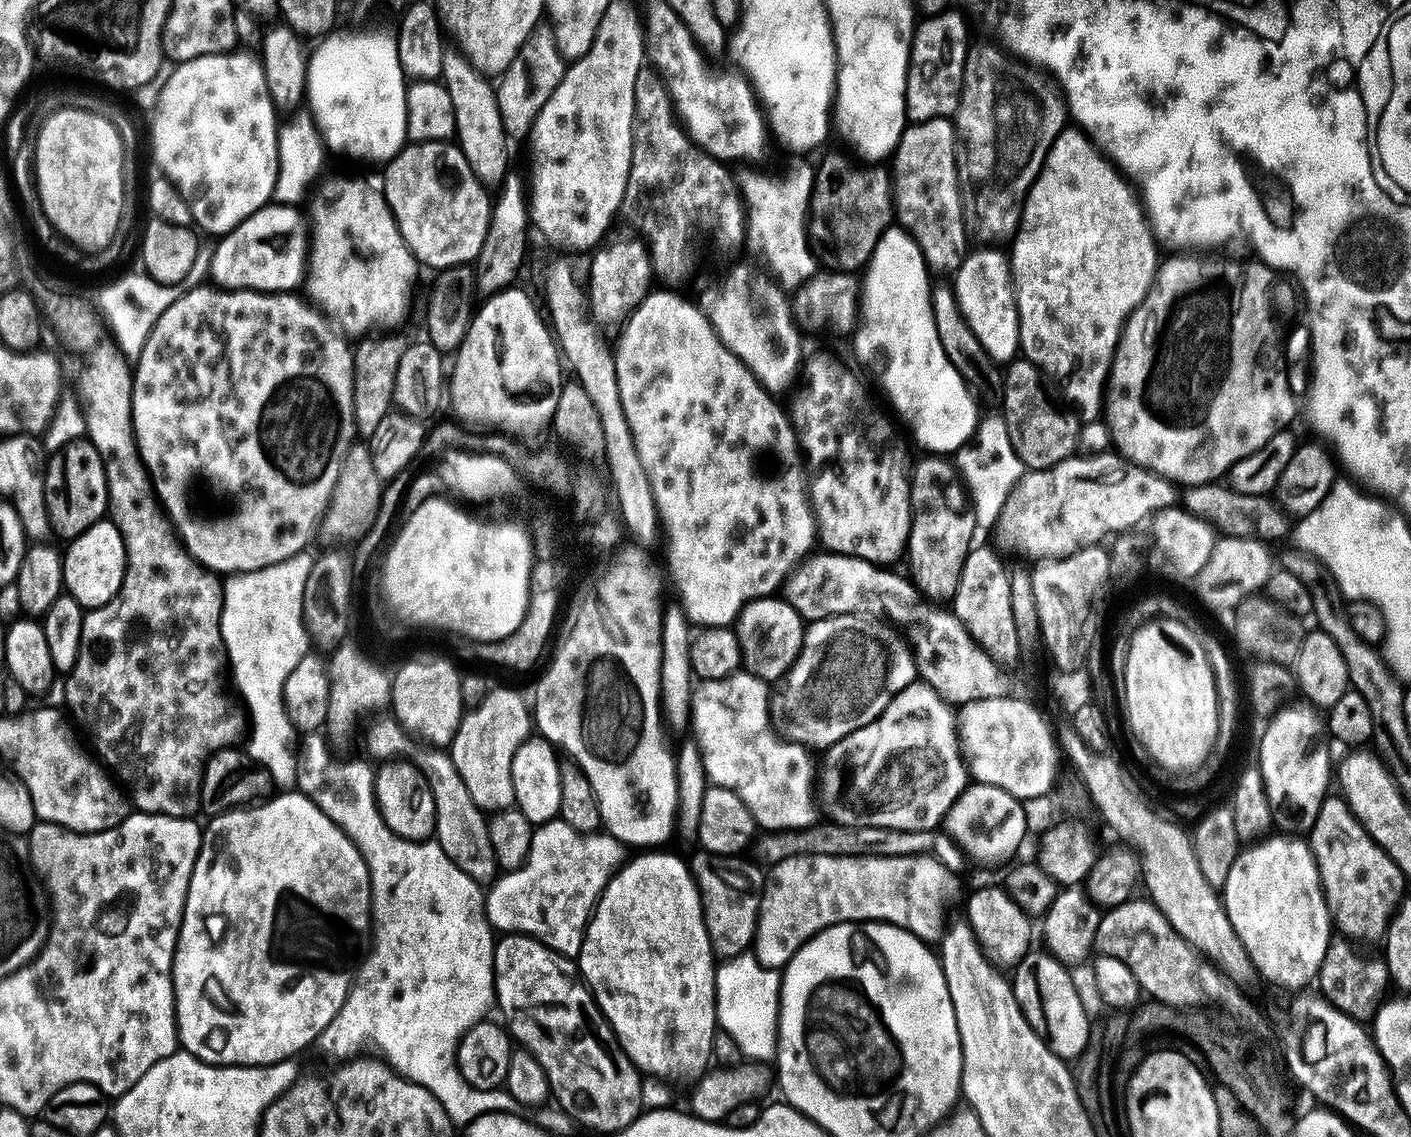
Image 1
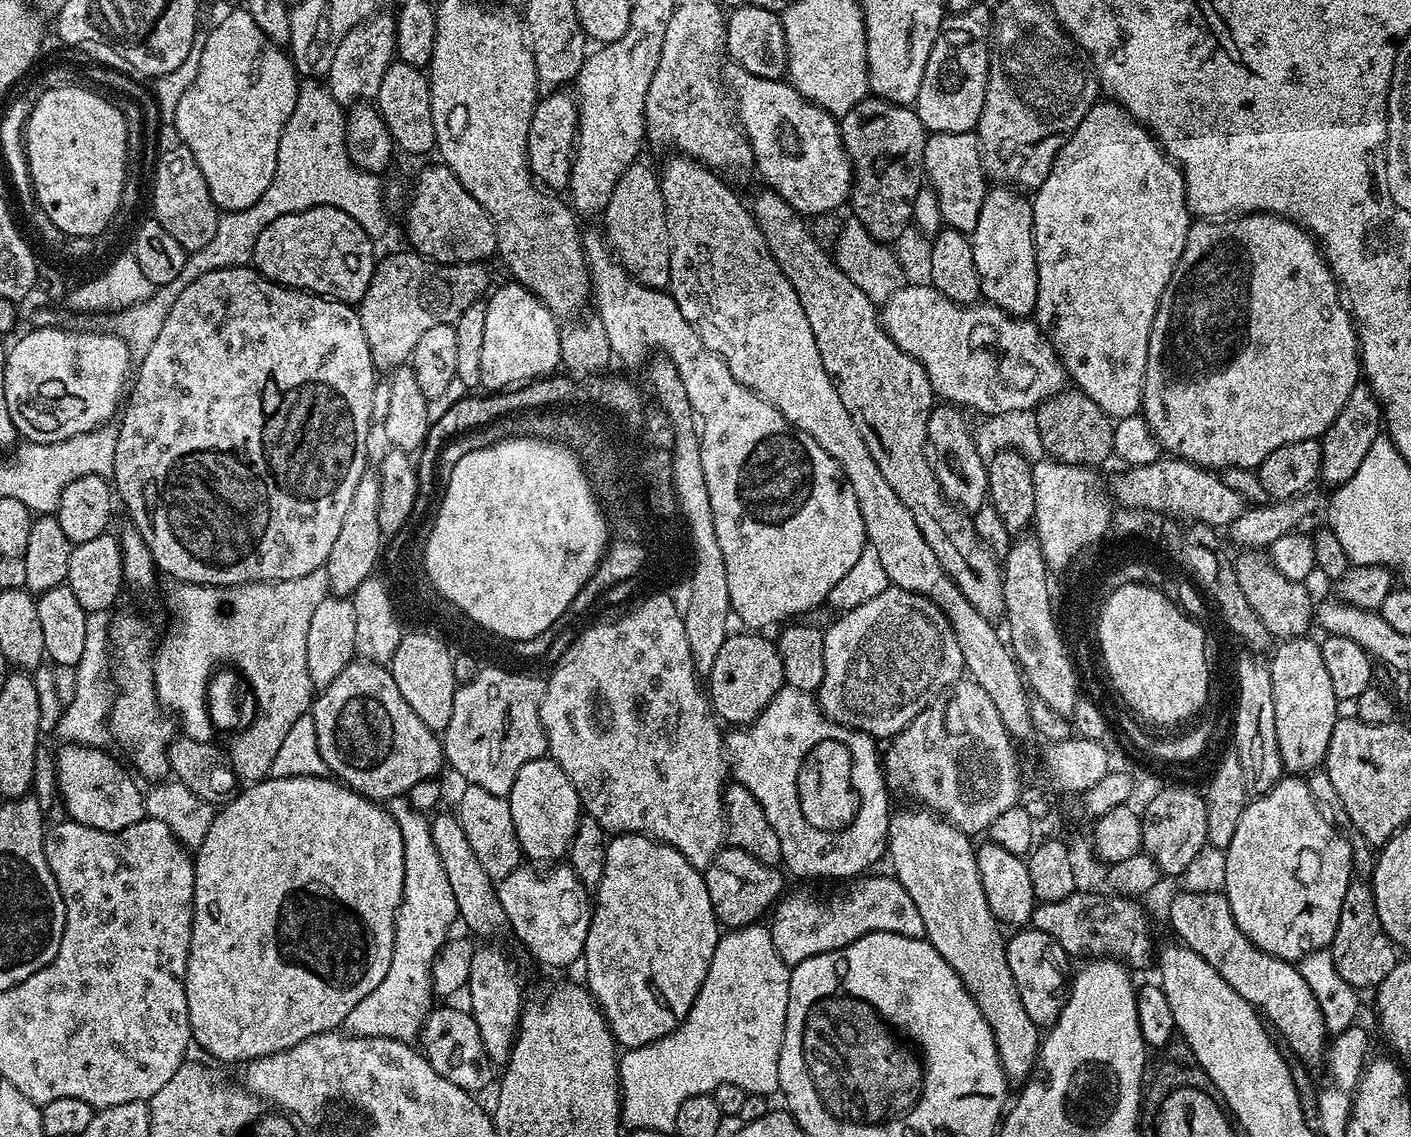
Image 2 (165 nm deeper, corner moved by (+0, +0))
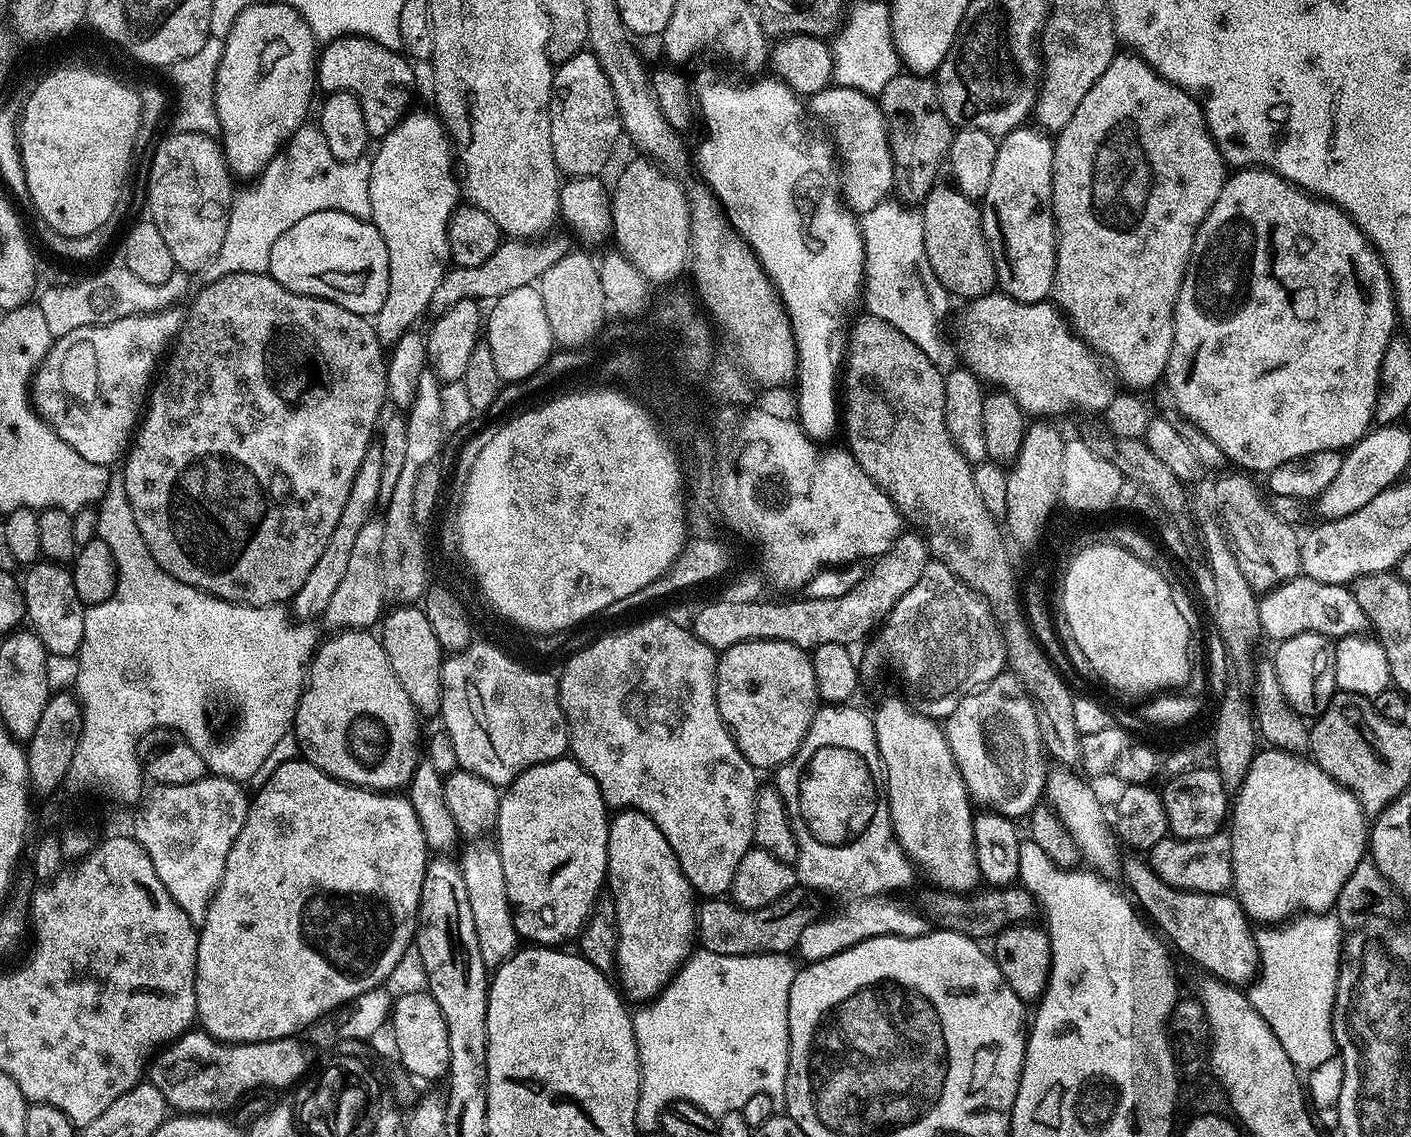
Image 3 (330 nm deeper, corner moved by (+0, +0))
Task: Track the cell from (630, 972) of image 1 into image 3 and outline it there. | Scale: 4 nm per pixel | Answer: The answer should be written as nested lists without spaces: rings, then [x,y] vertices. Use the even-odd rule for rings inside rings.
[[[620,810],[611,817],[606,888],[616,904],[618,918],[614,972],[620,975],[619,987],[629,1001],[651,1002],[694,951],[698,896],[682,874],[670,842],[646,814]]]

